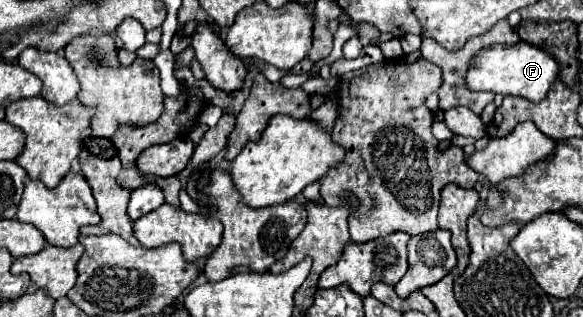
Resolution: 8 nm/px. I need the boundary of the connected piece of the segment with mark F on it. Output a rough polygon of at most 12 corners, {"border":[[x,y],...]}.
{"border":[[520,41],[470,61],[472,91],[538,103],[560,61]]}

